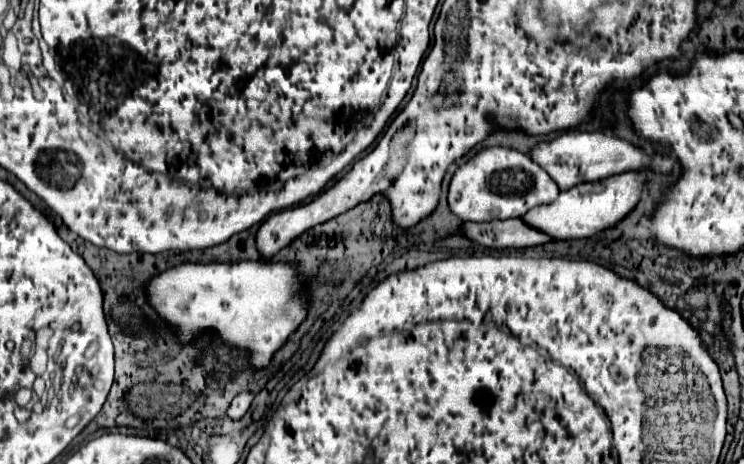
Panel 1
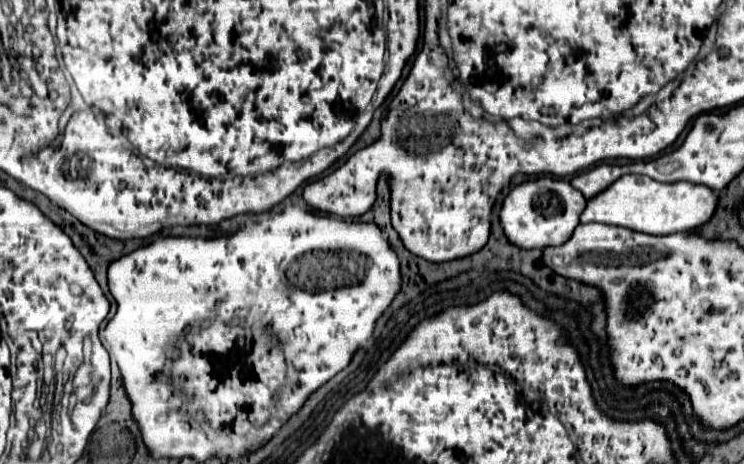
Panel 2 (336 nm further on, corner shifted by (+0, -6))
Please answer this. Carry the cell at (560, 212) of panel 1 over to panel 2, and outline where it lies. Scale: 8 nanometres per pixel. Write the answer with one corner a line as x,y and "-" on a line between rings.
624,175
616,179
608,189
588,199
580,223
606,223
626,227
648,235
672,235
694,227
700,227
712,217
716,209
716,193
704,185
694,183
660,183
646,175

